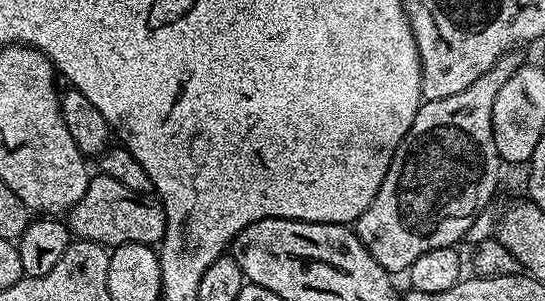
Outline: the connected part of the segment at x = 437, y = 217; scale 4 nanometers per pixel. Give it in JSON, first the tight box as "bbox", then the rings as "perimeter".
{"bbox":[355,51,523,275],"perimeter":[[[506,51],[467,91],[419,107],[405,142],[391,159],[383,187],[355,222],[357,238],[390,275],[404,274],[419,255],[435,247],[456,246],[478,213],[490,208],[503,168],[493,138],[495,95],[521,69],[523,58],[517,53]]]}

